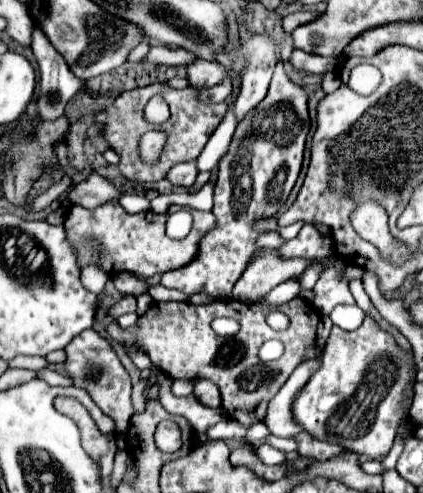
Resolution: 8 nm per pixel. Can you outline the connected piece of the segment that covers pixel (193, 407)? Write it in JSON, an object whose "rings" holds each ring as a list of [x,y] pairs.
{"rings":[[[158,372],[158,384],[160,384],[160,402],[170,414],[180,414],[190,420],[194,430],[200,434],[206,434],[208,428],[228,420],[228,415],[222,407],[210,408],[202,404],[196,396],[174,396],[170,392],[170,378],[162,372]]]}

